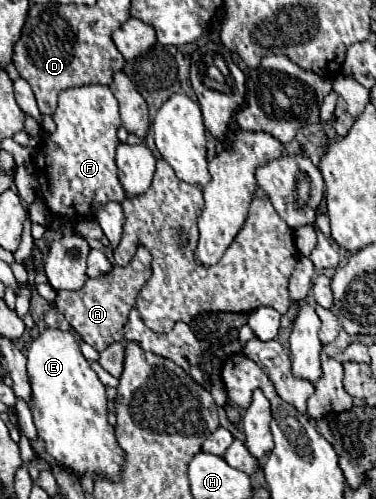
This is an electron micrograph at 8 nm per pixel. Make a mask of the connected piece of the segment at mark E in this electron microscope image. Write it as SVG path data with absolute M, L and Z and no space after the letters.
M48 328L48 332L42 332L30 342L26 358L32 384L30 410L46 452L78 478L88 474L92 480L106 478L110 482L120 482L122 470L126 468L126 454L118 446L114 426L108 422L106 386L82 356L76 336L72 332Z

